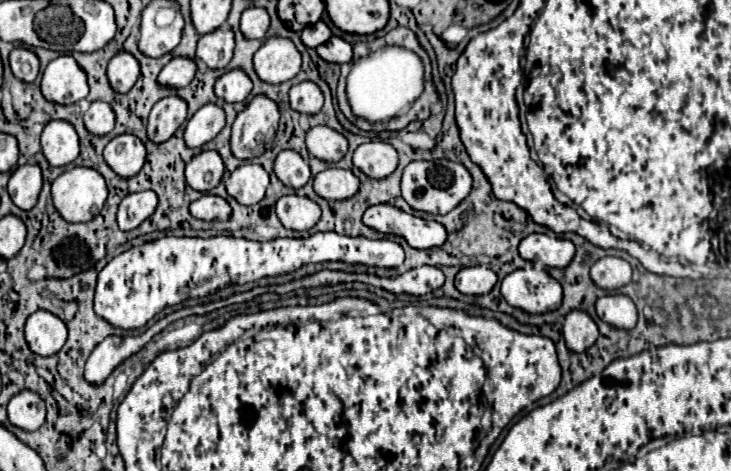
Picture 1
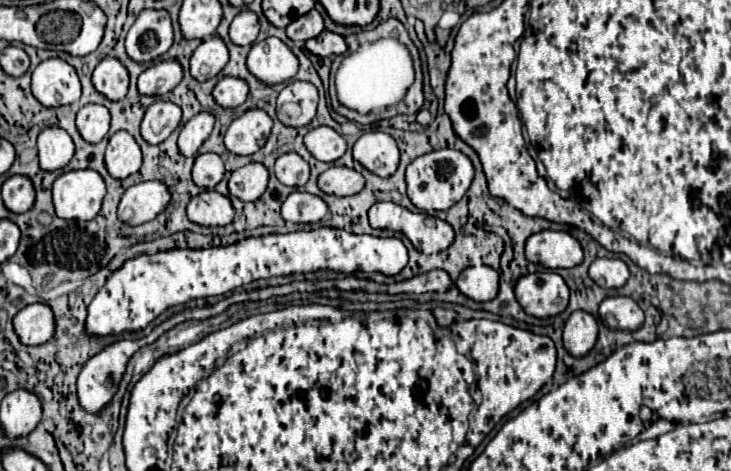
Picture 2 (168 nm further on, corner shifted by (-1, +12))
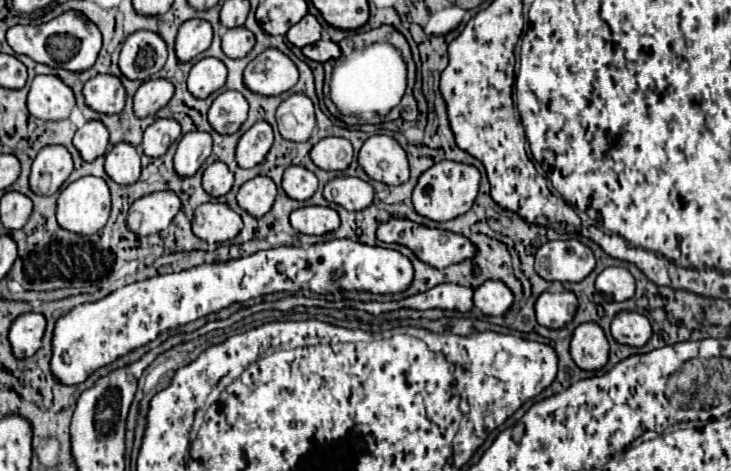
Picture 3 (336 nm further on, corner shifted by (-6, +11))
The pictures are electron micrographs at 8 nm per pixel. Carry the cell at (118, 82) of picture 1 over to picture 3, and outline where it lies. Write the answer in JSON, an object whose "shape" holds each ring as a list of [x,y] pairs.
{"shape":[[[104,73],[84,85],[86,105],[98,113],[120,113],[126,103],[126,89],[120,77]]]}

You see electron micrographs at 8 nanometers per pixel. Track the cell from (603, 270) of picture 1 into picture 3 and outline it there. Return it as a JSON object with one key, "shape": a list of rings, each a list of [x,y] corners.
{"shape":[[[606,267],[596,277],[596,289],[614,301],[626,301],[634,295],[634,277],[624,267]]]}

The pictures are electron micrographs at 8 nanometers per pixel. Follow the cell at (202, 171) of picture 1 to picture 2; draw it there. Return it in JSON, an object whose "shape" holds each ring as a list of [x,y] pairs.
{"shape":[[[199,154],[193,164],[193,182],[201,188],[213,190],[225,176],[225,166],[217,154]]]}

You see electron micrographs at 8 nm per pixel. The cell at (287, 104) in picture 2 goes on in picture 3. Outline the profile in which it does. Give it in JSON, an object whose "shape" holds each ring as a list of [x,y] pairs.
{"shape":[[[292,93],[276,111],[278,131],[288,141],[306,141],[316,127],[314,103],[304,93]]]}

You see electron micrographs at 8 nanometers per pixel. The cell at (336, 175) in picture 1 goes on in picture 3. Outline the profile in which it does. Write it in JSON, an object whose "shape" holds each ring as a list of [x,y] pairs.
{"shape":[[[334,177],[324,187],[324,197],[330,203],[342,205],[348,211],[366,209],[374,199],[374,189],[370,183],[358,177]]]}

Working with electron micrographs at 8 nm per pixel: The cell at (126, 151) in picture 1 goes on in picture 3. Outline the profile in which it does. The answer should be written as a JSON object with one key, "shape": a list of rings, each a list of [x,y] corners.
{"shape":[[[118,143],[106,155],[106,173],[120,185],[136,183],[140,177],[140,153],[130,143]]]}

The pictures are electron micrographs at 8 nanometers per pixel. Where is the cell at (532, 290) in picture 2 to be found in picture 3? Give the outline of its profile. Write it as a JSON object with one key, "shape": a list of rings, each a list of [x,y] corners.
{"shape":[[[572,291],[540,293],[538,301],[534,305],[538,323],[544,327],[550,327],[550,329],[560,329],[568,321],[572,321],[576,309],[578,309],[578,299]]]}

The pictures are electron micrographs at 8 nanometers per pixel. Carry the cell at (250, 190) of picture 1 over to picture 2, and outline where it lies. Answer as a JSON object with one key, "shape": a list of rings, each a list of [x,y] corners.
{"shape":[[[253,162],[231,174],[229,192],[231,196],[237,196],[243,202],[255,202],[265,192],[267,180],[269,180],[267,168],[263,164]]]}

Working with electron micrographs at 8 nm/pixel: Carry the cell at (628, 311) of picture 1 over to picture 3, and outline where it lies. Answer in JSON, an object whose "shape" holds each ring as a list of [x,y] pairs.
{"shape":[[[620,311],[612,321],[612,337],[618,343],[642,347],[652,335],[650,321],[636,311]]]}

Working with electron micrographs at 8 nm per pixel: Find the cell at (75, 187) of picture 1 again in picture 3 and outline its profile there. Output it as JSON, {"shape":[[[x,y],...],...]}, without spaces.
{"shape":[[[80,177],[60,191],[56,207],[60,227],[92,235],[100,231],[110,215],[110,191],[100,177]]]}

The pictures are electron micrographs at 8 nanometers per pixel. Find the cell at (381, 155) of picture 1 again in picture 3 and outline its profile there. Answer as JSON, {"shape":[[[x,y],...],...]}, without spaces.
{"shape":[[[390,135],[368,137],[358,153],[358,163],[370,179],[386,185],[402,185],[410,177],[406,153]]]}

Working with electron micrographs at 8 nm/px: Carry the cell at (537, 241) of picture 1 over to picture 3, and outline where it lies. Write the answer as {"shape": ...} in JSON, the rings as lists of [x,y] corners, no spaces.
{"shape":[[[578,239],[548,241],[536,251],[536,273],[546,281],[582,281],[594,265],[594,253]]]}

